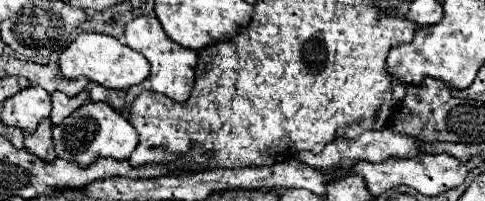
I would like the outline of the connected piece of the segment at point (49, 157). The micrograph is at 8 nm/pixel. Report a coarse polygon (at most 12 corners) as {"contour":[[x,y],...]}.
{"contour":[[51,121],[25,133],[25,149],[51,163],[55,159]]}

